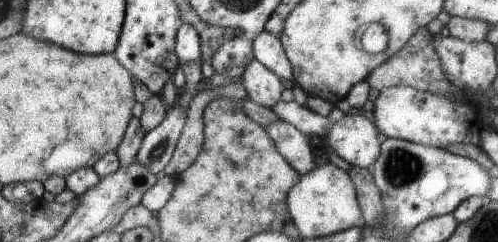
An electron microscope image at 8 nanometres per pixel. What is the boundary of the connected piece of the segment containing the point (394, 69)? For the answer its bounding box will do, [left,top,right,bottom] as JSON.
[368,26,458,96]

